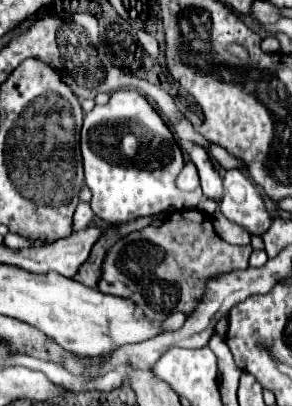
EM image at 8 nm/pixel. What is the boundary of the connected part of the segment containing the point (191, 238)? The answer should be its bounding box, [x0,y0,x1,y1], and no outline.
[97,209,251,321]

